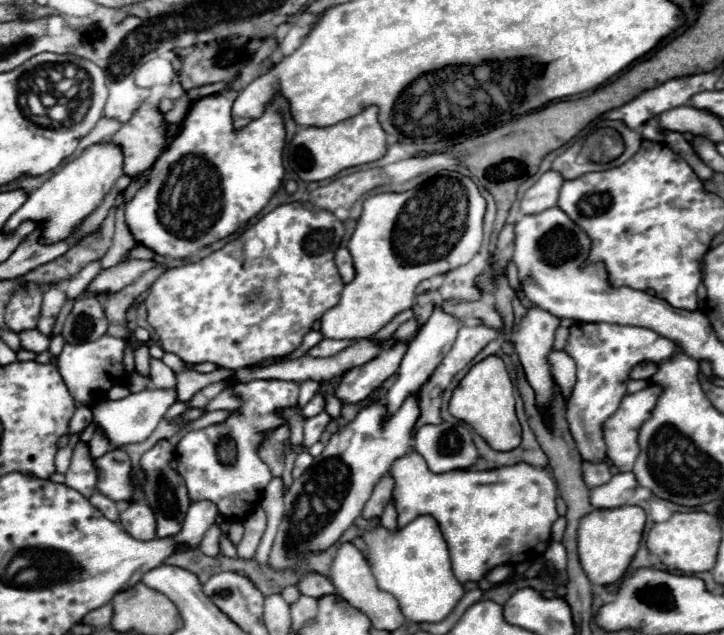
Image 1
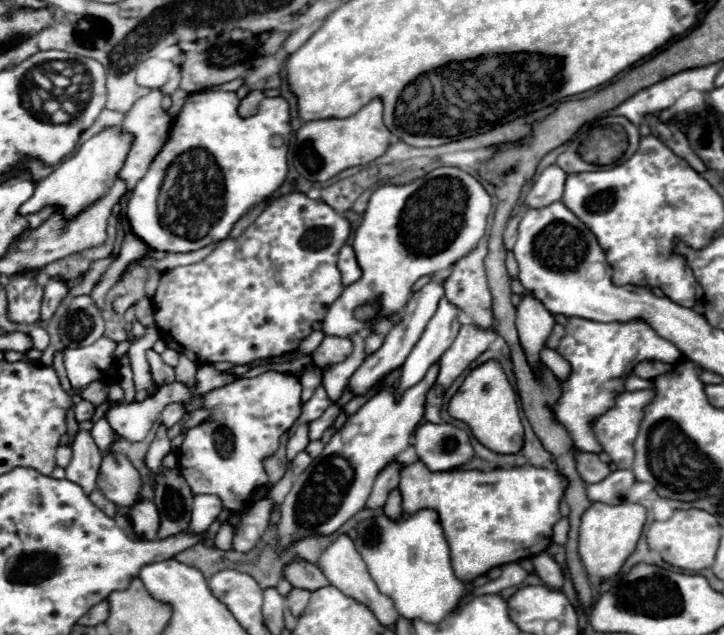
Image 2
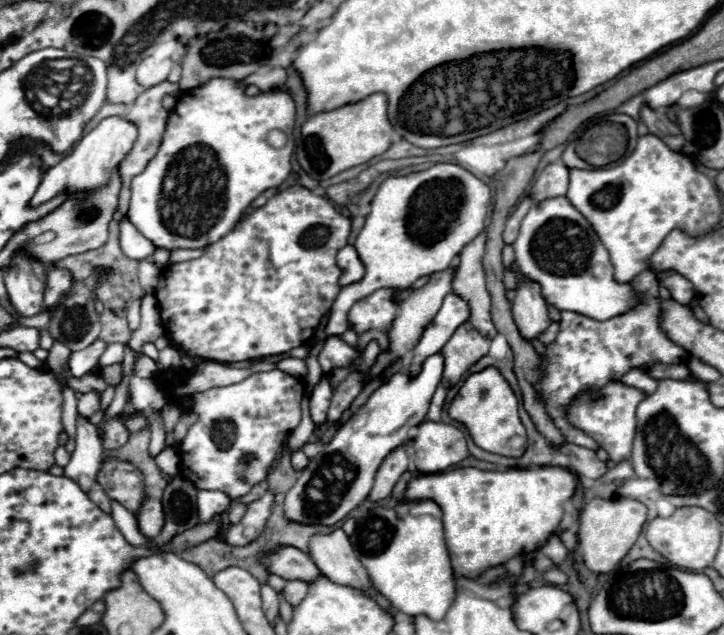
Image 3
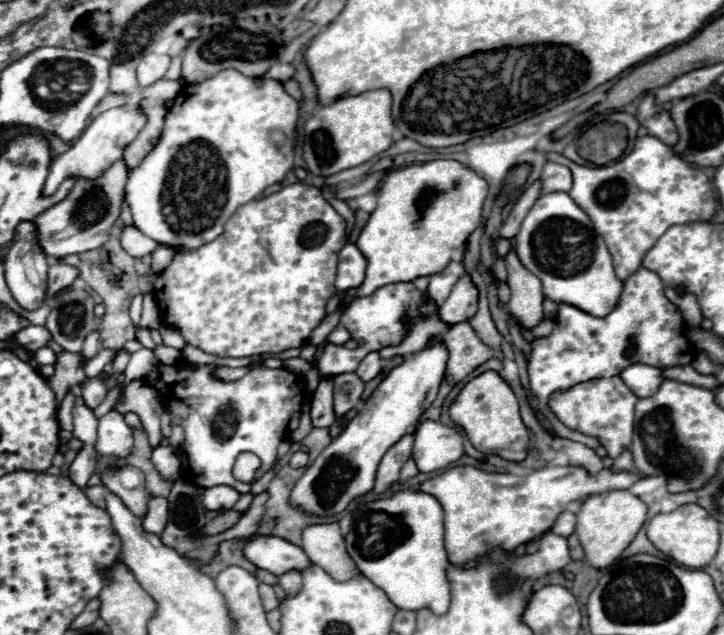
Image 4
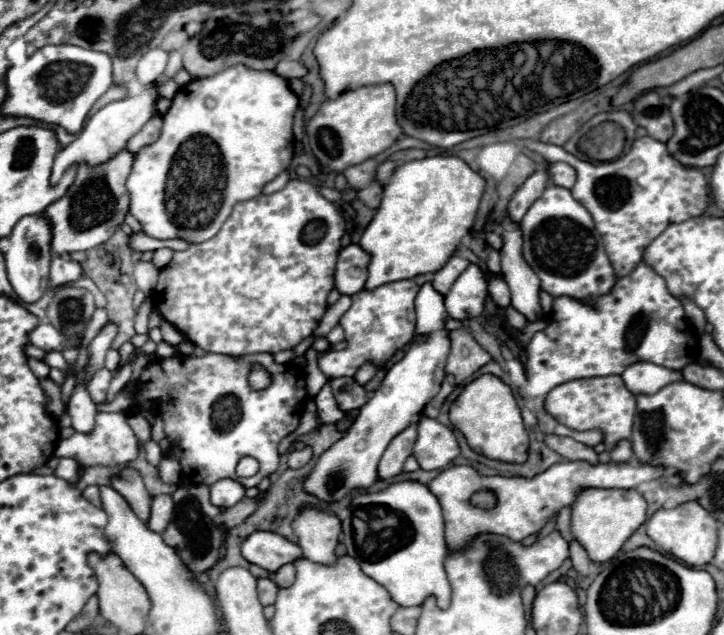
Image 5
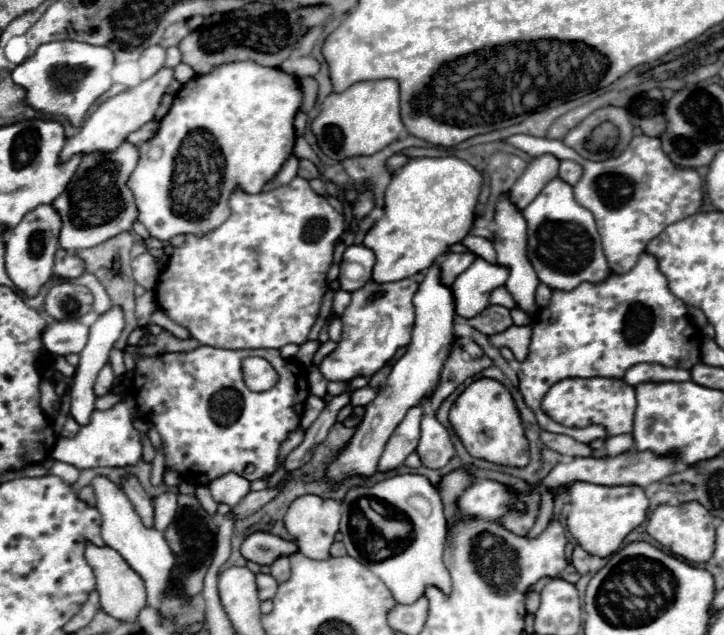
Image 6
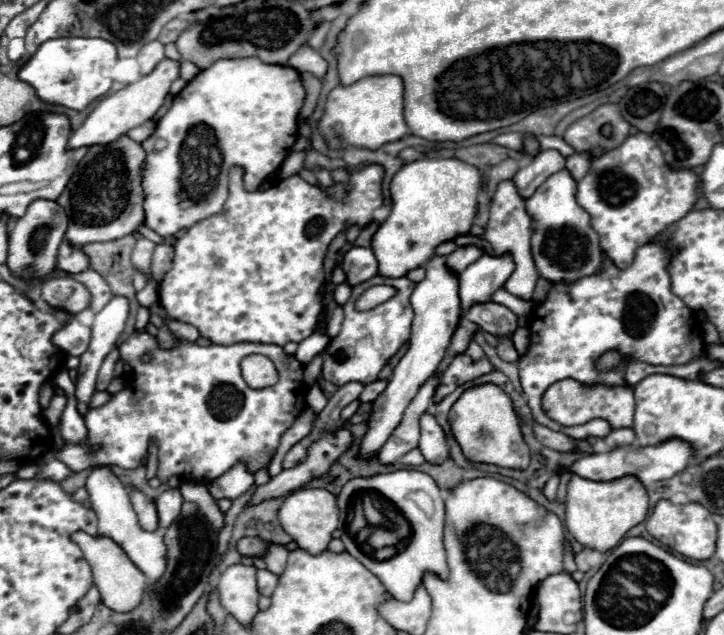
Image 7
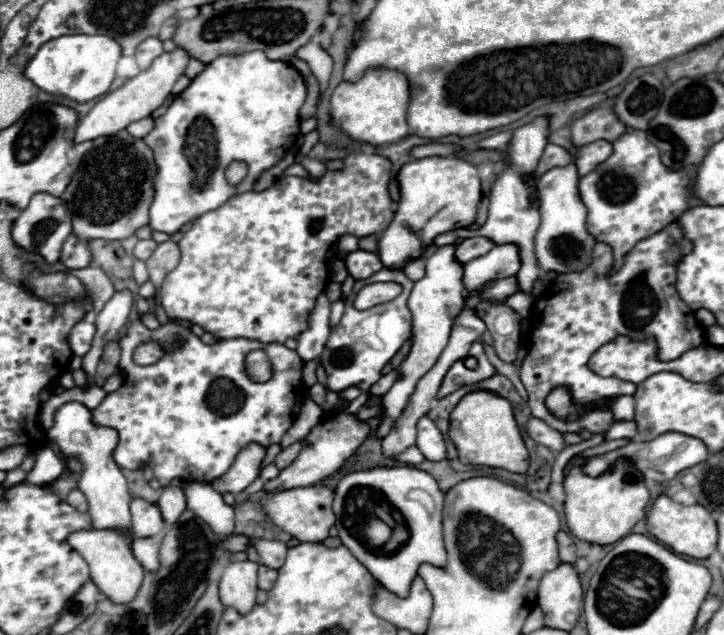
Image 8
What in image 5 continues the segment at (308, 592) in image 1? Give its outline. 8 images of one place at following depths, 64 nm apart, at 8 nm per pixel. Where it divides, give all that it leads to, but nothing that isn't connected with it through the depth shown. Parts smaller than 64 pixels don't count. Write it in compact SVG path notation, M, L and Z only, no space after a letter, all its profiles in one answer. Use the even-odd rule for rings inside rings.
M254 532L242 544L242 556L268 572L278 572L284 564L304 558L302 548L274 532Z

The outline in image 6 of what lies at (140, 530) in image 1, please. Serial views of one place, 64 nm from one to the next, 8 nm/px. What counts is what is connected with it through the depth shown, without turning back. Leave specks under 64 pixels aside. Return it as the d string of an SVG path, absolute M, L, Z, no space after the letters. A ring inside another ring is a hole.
M164 492L154 498L154 528L164 532L176 514L176 494Z

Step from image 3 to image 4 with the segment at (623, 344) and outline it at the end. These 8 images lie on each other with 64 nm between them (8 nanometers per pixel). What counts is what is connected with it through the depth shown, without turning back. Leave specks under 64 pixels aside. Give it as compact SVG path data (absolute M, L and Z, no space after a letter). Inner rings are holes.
M640 268L638 274L632 274L628 280L624 280L620 304L604 318L588 316L578 308L560 304L554 332L548 338L538 338L532 342L532 356L528 362L530 392L538 398L540 412L552 424L554 434L580 442L588 448L598 448L600 444L596 438L584 436L582 432L564 426L550 410L548 398L554 392L570 390L570 386L594 378L618 376L632 364L650 364L656 368L690 364L694 360L694 348L682 336L682 326L682 312L666 300L660 276L646 268Z

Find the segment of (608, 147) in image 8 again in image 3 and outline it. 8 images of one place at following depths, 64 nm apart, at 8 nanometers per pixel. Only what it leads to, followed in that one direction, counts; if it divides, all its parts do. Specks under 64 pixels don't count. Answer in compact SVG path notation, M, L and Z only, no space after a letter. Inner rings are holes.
M562 162L548 164L542 174L534 180L528 196L540 204L548 198L558 198L564 196L568 190L568 168L564 168Z

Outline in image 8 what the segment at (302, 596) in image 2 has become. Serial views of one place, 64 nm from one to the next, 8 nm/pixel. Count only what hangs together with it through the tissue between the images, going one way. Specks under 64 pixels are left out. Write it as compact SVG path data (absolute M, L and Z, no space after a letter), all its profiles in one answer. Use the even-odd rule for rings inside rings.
M254 540L254 548L262 560L264 566L272 570L280 570L284 560L286 560L286 544L284 542L274 542L274 540Z

